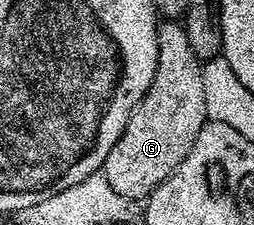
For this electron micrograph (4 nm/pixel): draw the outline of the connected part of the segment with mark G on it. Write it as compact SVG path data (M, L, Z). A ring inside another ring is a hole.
M178 20L159 21L158 59L152 84L136 104L120 140L112 144L101 173L108 176L108 184L120 196L145 200L192 152L192 144L196 144L196 136L200 136L207 121L202 62L188 44L186 27Z

